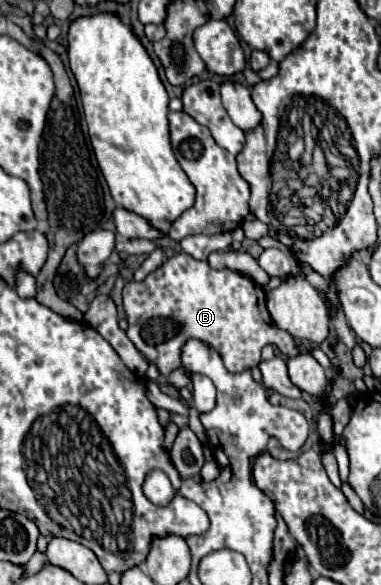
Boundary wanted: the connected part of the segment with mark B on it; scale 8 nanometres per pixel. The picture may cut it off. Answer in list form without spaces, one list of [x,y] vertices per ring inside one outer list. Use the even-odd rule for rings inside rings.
[[[185,253],[169,257],[159,269],[149,273],[145,281],[129,281],[123,287],[123,309],[129,323],[127,337],[135,343],[145,361],[153,363],[165,377],[181,365],[179,349],[189,337],[201,339],[217,349],[229,373],[255,367],[267,343],[277,345],[285,357],[299,353],[293,337],[273,325],[261,285],[237,271],[211,269],[207,261],[197,261]]]

